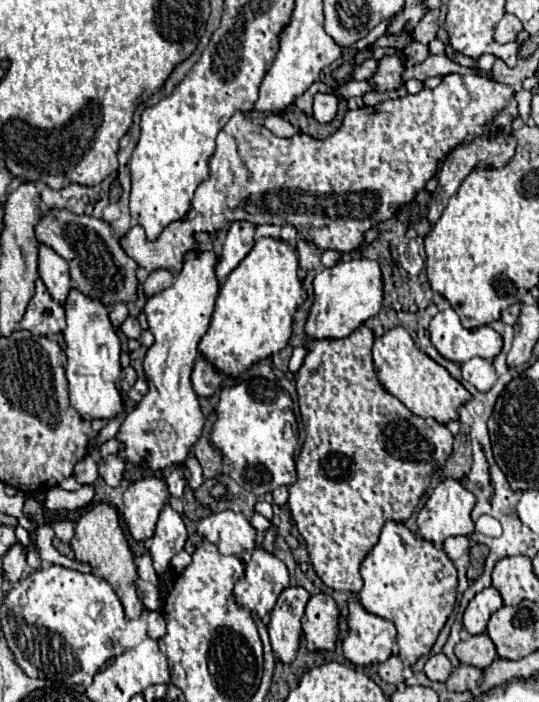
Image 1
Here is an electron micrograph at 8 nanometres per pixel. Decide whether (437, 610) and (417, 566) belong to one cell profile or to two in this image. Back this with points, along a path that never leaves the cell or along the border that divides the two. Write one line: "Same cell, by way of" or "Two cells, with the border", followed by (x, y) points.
Same cell, by way of (425, 588)

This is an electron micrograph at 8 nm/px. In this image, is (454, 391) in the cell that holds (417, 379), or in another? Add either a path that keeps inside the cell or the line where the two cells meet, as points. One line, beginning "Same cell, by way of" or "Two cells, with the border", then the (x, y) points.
Same cell, by way of (423, 385), (447, 383)

